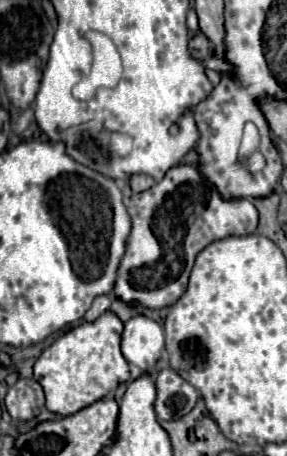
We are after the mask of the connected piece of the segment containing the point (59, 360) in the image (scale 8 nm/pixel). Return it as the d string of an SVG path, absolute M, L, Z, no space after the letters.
M107 312L95 322L83 322L65 332L41 352L35 362L35 380L43 386L49 412L57 416L75 414L129 380L129 364L119 350L121 334L123 322L113 312Z

